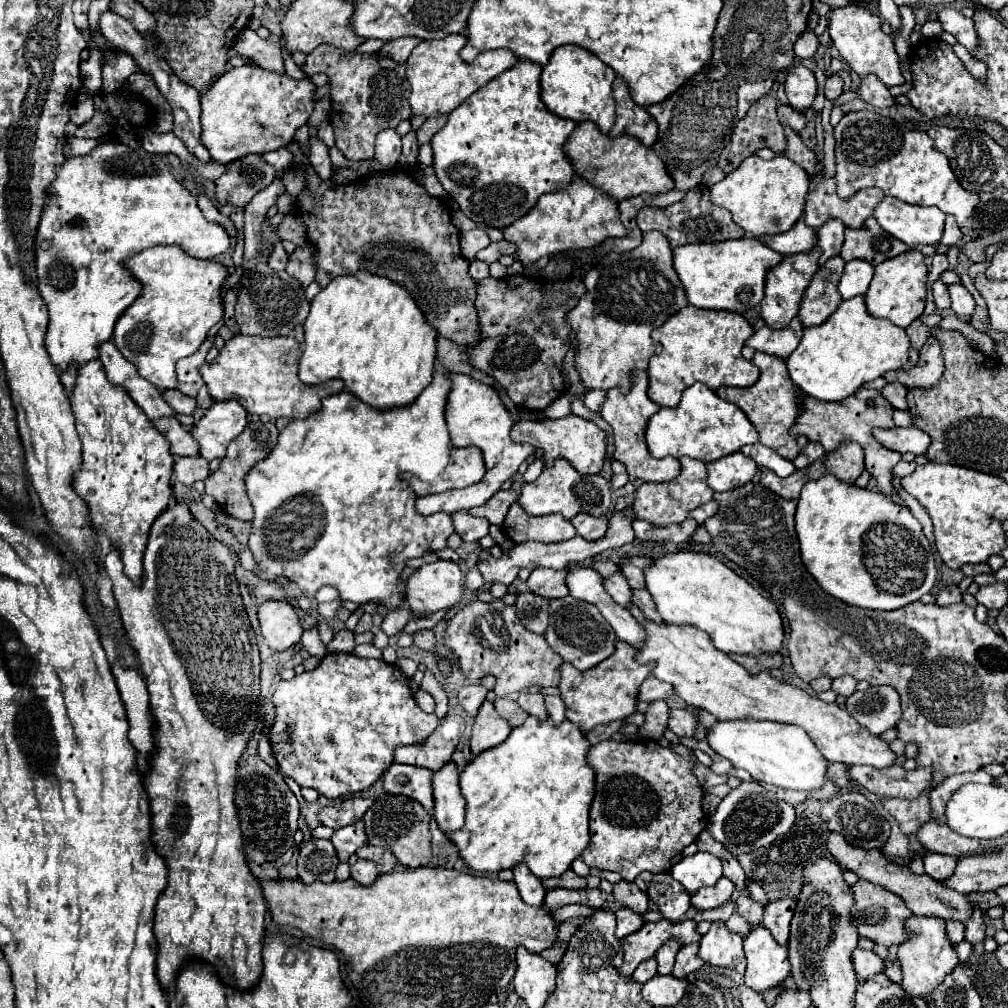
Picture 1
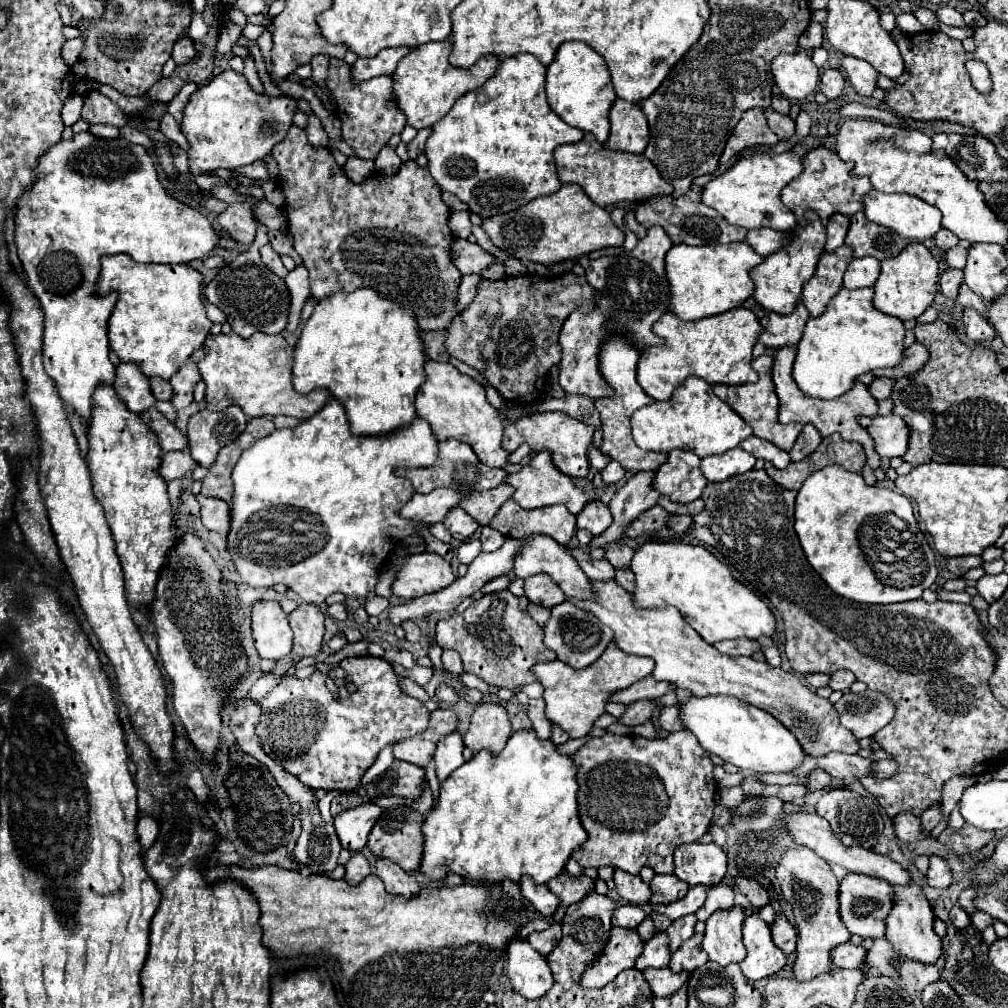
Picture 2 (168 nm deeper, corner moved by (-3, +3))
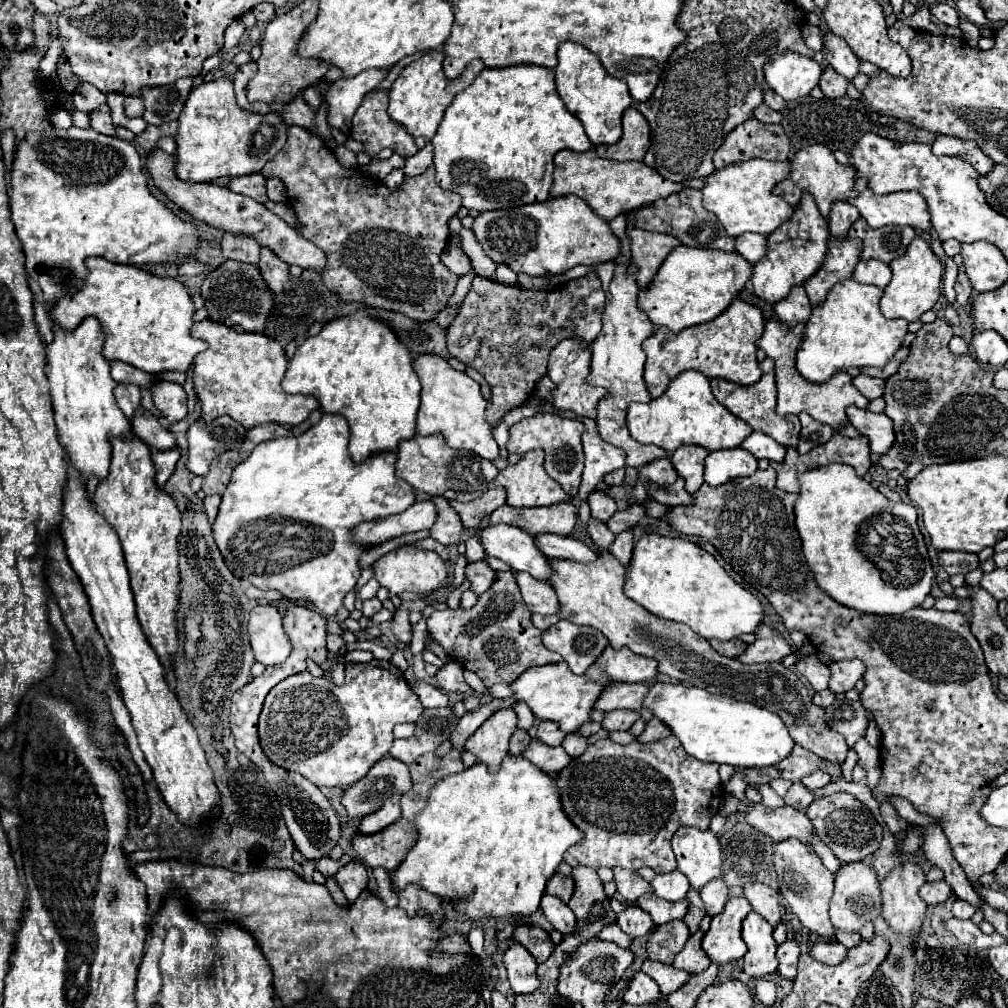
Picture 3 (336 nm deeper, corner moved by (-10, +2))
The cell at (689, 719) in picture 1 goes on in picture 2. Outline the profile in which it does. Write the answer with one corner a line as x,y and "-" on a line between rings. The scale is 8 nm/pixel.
663,707
659,715
659,725
663,731
681,731
683,723
679,723
679,707

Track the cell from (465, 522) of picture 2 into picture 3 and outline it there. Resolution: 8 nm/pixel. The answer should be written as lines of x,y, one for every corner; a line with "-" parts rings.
432,496
430,498
436,508
438,508
438,520
436,524
430,528
432,532
432,538
438,540
440,544
444,546
450,546
450,544
458,544
460,538
462,538
462,532
464,532
464,526
462,526
462,520
458,520
458,514
452,512
450,508
450,502
442,496

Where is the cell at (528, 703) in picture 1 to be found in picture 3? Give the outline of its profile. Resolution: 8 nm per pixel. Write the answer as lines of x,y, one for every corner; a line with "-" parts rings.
540,720
536,736
538,736
538,740
542,740
548,746
560,746
566,734
552,720

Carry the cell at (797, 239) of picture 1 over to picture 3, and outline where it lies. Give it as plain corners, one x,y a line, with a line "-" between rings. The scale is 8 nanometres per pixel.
742,234
736,238
736,252
740,252
748,262
756,264
766,254
766,236
762,234

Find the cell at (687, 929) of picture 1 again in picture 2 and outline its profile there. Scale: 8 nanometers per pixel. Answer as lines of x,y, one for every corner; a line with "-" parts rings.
613,927
609,931
607,945
601,955
587,965
583,971
579,985
581,987
605,987
611,983
621,971
635,967
635,959
643,951
643,941
635,931
623,931
621,927

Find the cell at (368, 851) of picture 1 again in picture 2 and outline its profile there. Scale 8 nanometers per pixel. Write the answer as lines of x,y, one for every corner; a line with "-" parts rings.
377,859
377,873
375,873
385,889
391,895
403,895
403,897
415,897
419,895
421,887
413,875
403,871
401,867
395,867
395,863
387,863
387,859

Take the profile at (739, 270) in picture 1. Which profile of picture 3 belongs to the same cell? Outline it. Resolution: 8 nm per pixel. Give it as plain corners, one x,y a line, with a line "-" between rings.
680,244
664,260
650,288
640,290
638,304
648,314
654,326
668,326
672,332
680,332
688,326
704,324
720,316
746,286
750,272
752,264
748,260
742,260
738,252
700,250

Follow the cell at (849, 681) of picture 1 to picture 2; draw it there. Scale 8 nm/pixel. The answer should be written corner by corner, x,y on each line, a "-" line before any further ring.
841,669
841,671
835,671
835,673
831,675
829,687
831,687
831,689
841,689
841,691
843,691
843,689
849,689
853,681
855,681
855,675
853,675
851,671

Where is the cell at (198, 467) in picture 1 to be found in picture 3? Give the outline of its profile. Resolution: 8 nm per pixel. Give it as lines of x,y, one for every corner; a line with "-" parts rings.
178,448
166,450
166,452
152,452
152,460
154,460
154,466
156,466
156,484
160,488
174,474
178,458
180,458
180,450

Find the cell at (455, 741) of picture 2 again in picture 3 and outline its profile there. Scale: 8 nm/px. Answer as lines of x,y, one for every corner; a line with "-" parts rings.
606,648
602,652
602,656
582,674
576,676
574,672
570,672
566,662
558,662
558,664
548,664
548,666
538,666
538,668
530,668
526,670
514,684
512,690
514,694
510,698
504,700
492,700
488,704
484,704
482,708
478,708
476,712
464,714
456,726
456,730
450,736
452,742
452,750
456,752
464,752
464,744
466,740
476,732
476,728
498,708
508,708
514,704
514,700
522,700
530,706
530,710
540,718
540,720
554,720
556,724
560,724
562,732
566,734
574,734
580,730
582,724
590,722
590,714
594,710
594,704
598,700
598,696
602,694
602,690
610,684
610,682
628,682
628,684
636,684
636,682
650,682
656,678
656,660
650,660
646,656
638,656
634,652
630,652
630,648
622,648
622,650
614,650
614,648

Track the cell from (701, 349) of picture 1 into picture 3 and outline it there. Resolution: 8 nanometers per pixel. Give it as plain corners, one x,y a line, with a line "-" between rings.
734,300
724,314
718,318
684,328
682,332
672,332
666,326
656,328
656,332
644,342
644,352
648,356
644,366
644,380
652,398
664,394
668,384
686,370
698,370
708,378
726,378
734,384
756,384
762,376
762,370
756,360
756,342
764,332
762,312
742,300

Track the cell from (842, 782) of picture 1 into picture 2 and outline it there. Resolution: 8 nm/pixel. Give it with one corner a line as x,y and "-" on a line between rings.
815,769
815,771
811,771
809,773
809,787
811,789
825,789
827,785
831,785
831,775
827,775
825,771
819,771
819,769

